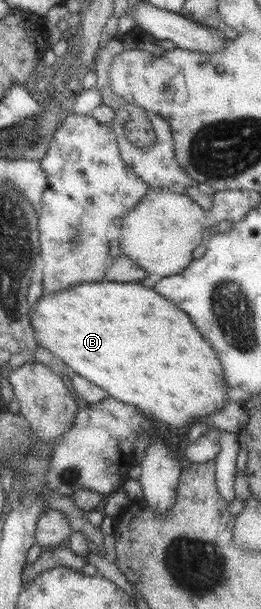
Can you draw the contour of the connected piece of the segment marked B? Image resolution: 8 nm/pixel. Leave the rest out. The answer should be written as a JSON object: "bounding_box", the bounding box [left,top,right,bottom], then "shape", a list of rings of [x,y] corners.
{"bounding_box":[28,282,226,429],"shape":[[[83,282],[81,284],[65,287],[63,290],[55,291],[53,294],[42,293],[43,296],[35,302],[35,306],[28,310],[29,324],[34,332],[34,341],[38,346],[46,348],[55,358],[66,364],[68,369],[71,369],[74,374],[78,374],[85,378],[91,384],[102,388],[109,397],[115,400],[124,402],[128,405],[133,405],[146,416],[155,419],[157,422],[163,424],[167,429],[179,428],[189,422],[197,421],[200,416],[208,415],[210,412],[218,411],[226,400],[226,392],[223,383],[223,369],[215,358],[213,349],[207,344],[207,341],[197,334],[197,330],[193,328],[193,324],[189,322],[189,318],[177,310],[175,306],[171,306],[169,301],[157,294],[152,288],[141,285],[140,282]]]}

